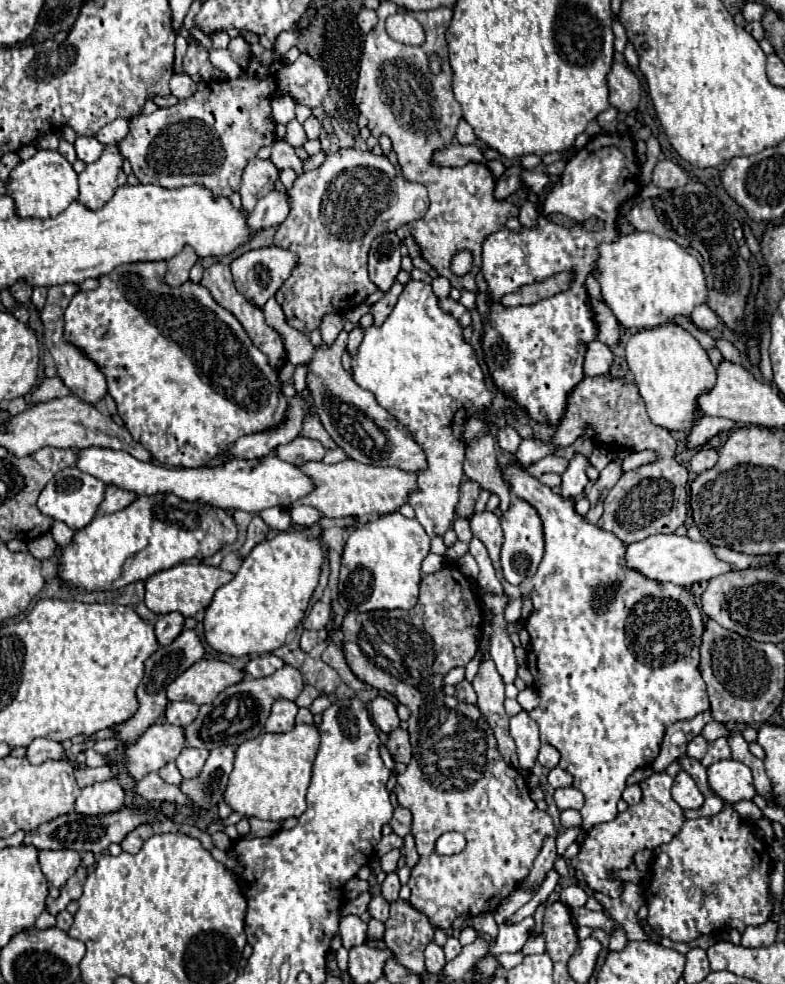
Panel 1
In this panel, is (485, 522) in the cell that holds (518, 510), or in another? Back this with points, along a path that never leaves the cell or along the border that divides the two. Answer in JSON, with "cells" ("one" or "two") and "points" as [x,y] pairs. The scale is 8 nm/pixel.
{"cells":"two","points":[[500,518],[500,524],[504,533],[503,547],[501,549],[500,556],[504,578]]}

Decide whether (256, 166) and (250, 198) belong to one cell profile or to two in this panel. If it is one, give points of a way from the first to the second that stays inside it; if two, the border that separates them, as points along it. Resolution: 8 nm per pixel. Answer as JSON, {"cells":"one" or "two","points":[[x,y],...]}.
{"cells":"one","points":[[249,198]]}

